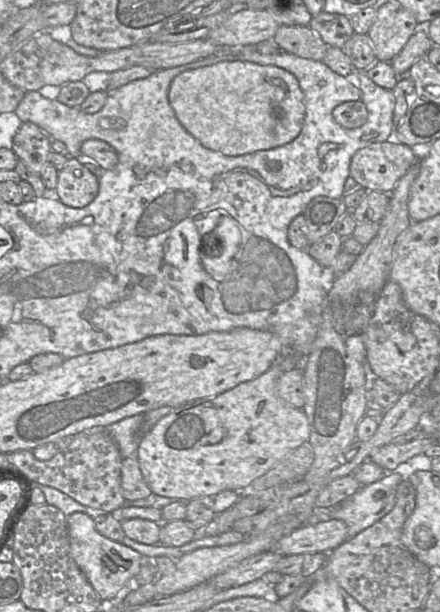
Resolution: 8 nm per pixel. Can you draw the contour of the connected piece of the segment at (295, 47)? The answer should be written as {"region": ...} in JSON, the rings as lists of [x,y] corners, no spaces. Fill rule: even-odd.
{"region":[[[280,25],[272,41],[282,51],[318,61],[323,59],[328,47],[309,25]]]}

